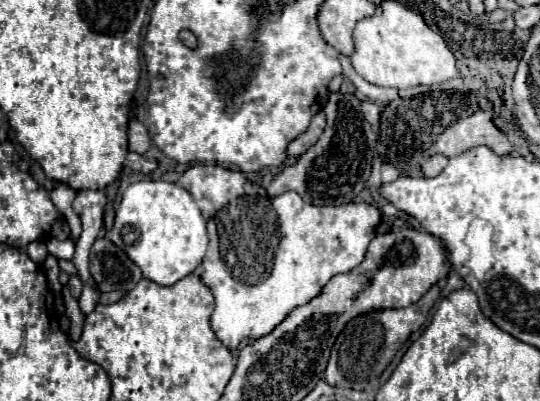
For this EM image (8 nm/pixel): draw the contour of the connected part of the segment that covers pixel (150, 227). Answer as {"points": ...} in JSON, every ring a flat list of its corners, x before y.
{"points":[[168,181,132,183,118,205,114,227,108,239,142,269,144,277,158,285,174,285,190,275,202,261,208,247,206,221,196,209,190,193]]}

